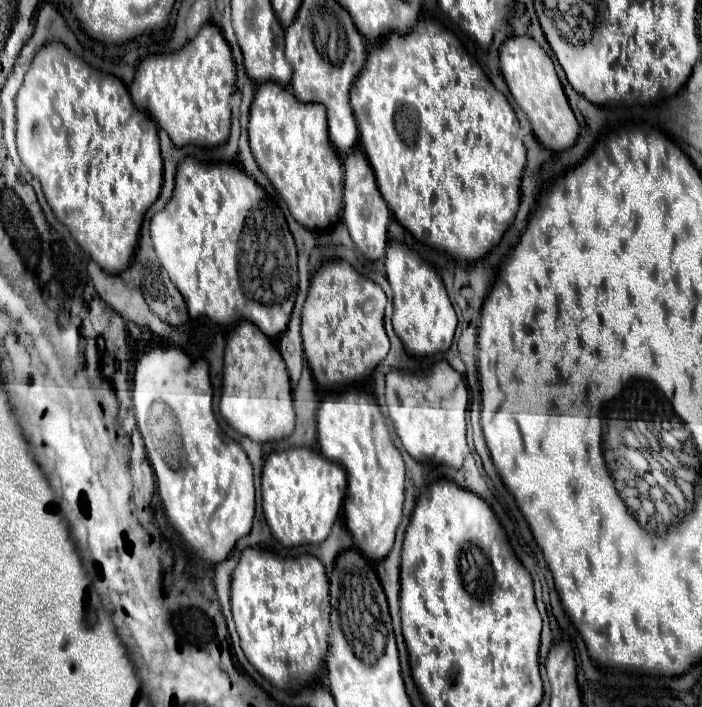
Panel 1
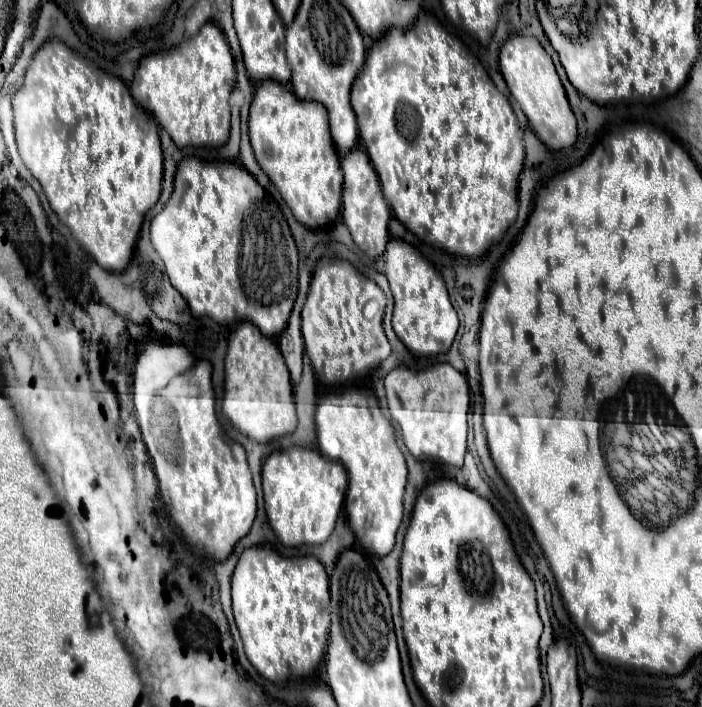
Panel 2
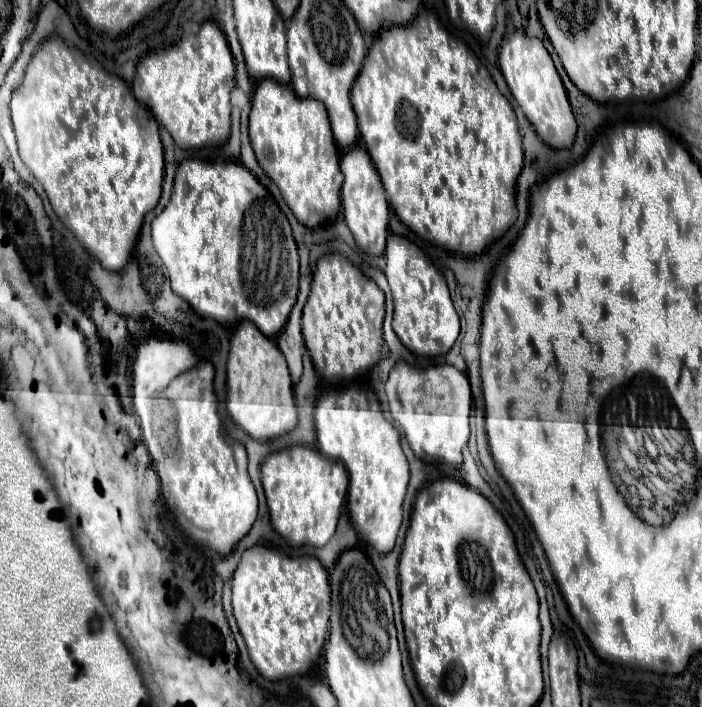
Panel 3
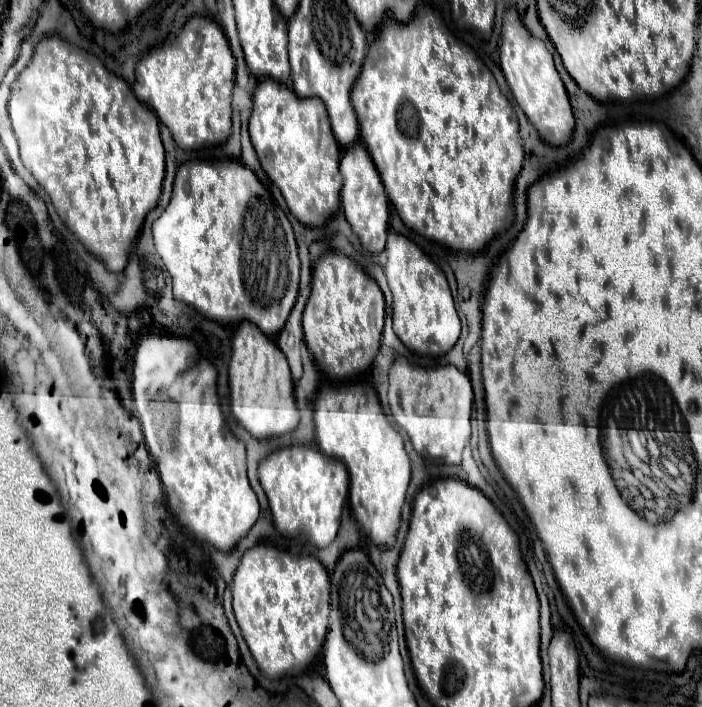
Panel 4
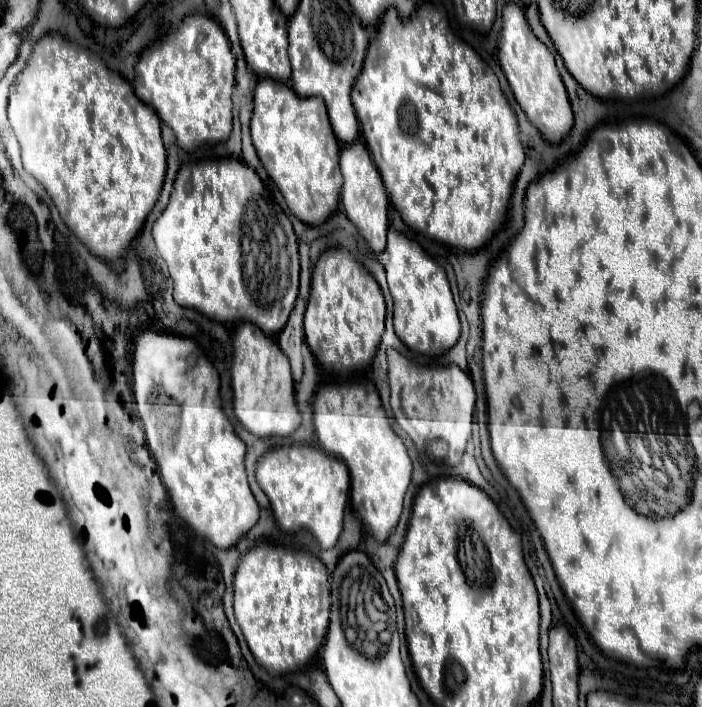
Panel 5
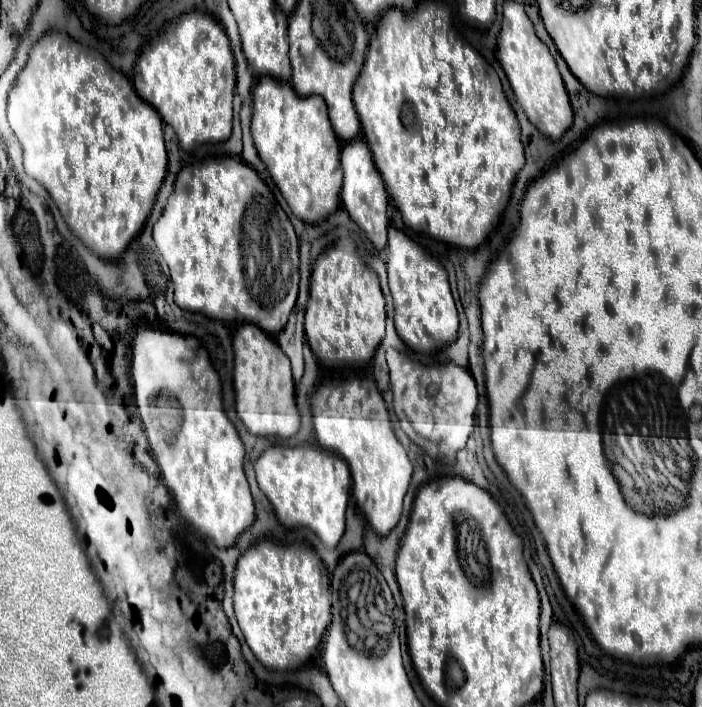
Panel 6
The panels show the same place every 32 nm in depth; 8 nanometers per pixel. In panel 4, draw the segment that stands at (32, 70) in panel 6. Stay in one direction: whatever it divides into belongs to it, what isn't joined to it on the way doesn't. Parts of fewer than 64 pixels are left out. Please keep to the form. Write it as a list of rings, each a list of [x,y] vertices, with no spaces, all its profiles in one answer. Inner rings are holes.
[[[48,36],[48,38],[42,38],[38,42],[38,46],[36,46],[36,50],[34,50],[34,54],[32,54],[28,66],[26,66],[26,70],[22,72],[22,76],[12,86],[10,118],[12,118],[12,126],[14,126],[14,132],[16,132],[16,138],[18,138],[22,162],[32,172],[32,176],[38,180],[38,184],[46,190],[46,194],[50,196],[52,206],[56,208],[56,212],[62,218],[62,222],[84,244],[84,248],[90,254],[94,254],[108,270],[122,272],[126,262],[128,262],[128,252],[132,248],[132,242],[136,240],[136,236],[138,236],[138,232],[142,228],[144,216],[158,204],[160,190],[162,190],[162,180],[164,180],[164,146],[162,146],[162,140],[160,140],[160,130],[158,130],[160,126],[158,126],[156,114],[148,106],[142,106],[136,100],[136,96],[132,94],[130,86],[120,76],[108,72],[104,68],[104,64],[96,56],[88,54],[86,50],[82,50],[82,48],[78,48],[74,44],[64,42],[60,36]]]

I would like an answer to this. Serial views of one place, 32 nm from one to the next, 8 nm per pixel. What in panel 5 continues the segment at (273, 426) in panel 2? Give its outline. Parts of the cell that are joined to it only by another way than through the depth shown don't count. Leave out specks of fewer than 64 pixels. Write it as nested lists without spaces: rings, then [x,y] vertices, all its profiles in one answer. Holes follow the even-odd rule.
[[[250,322],[238,326],[230,368],[232,406],[240,424],[258,438],[290,436],[300,426],[300,412],[294,400],[294,382],[288,358],[280,348]]]

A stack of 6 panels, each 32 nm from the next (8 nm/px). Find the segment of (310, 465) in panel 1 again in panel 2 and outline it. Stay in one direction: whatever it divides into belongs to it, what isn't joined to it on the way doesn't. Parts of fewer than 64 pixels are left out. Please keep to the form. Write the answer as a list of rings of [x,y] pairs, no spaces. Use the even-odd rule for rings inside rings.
[[[294,446],[284,452],[272,452],[262,466],[262,490],[264,490],[264,508],[268,524],[272,526],[274,534],[280,538],[284,546],[302,546],[302,540],[306,544],[324,544],[332,534],[338,514],[342,510],[346,486],[348,486],[348,476],[344,466],[324,458],[316,450]]]

